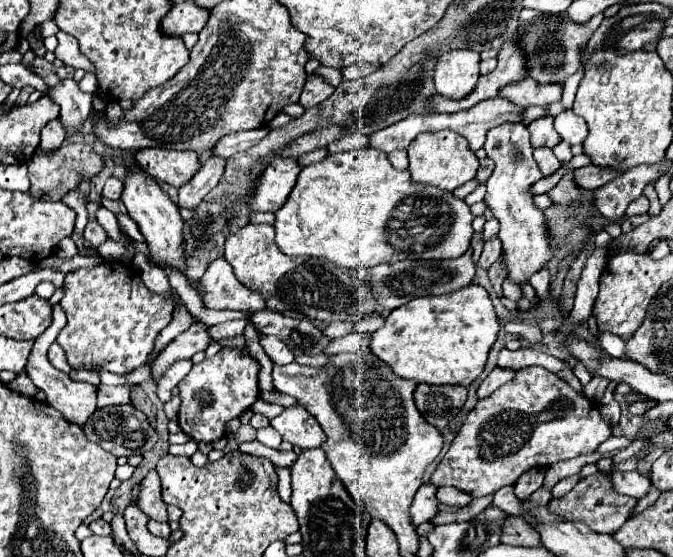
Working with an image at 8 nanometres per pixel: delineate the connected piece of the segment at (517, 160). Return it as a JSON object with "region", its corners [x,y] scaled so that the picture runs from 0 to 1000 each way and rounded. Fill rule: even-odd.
{"region":[[[747,221],[724,235],[724,250],[718,260],[724,282],[736,293],[730,318],[724,321],[724,350],[721,364],[730,375],[733,390],[741,397],[741,429],[747,436],[747,479],[753,497],[774,512],[783,508],[786,497],[804,487],[822,465],[822,440],[816,429],[813,393],[804,375],[792,364],[792,346],[786,343],[792,329],[798,329],[807,314],[792,285],[792,264],[786,257],[786,235],[777,221]]]}

